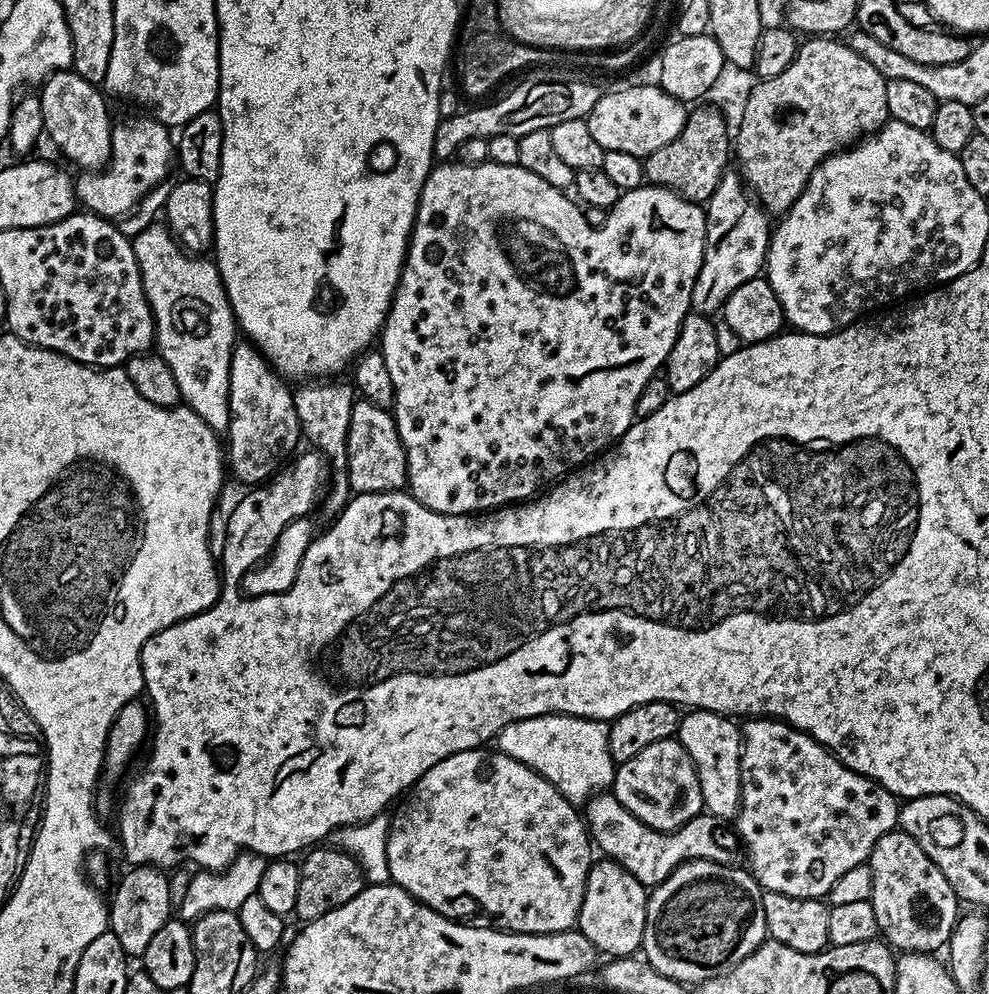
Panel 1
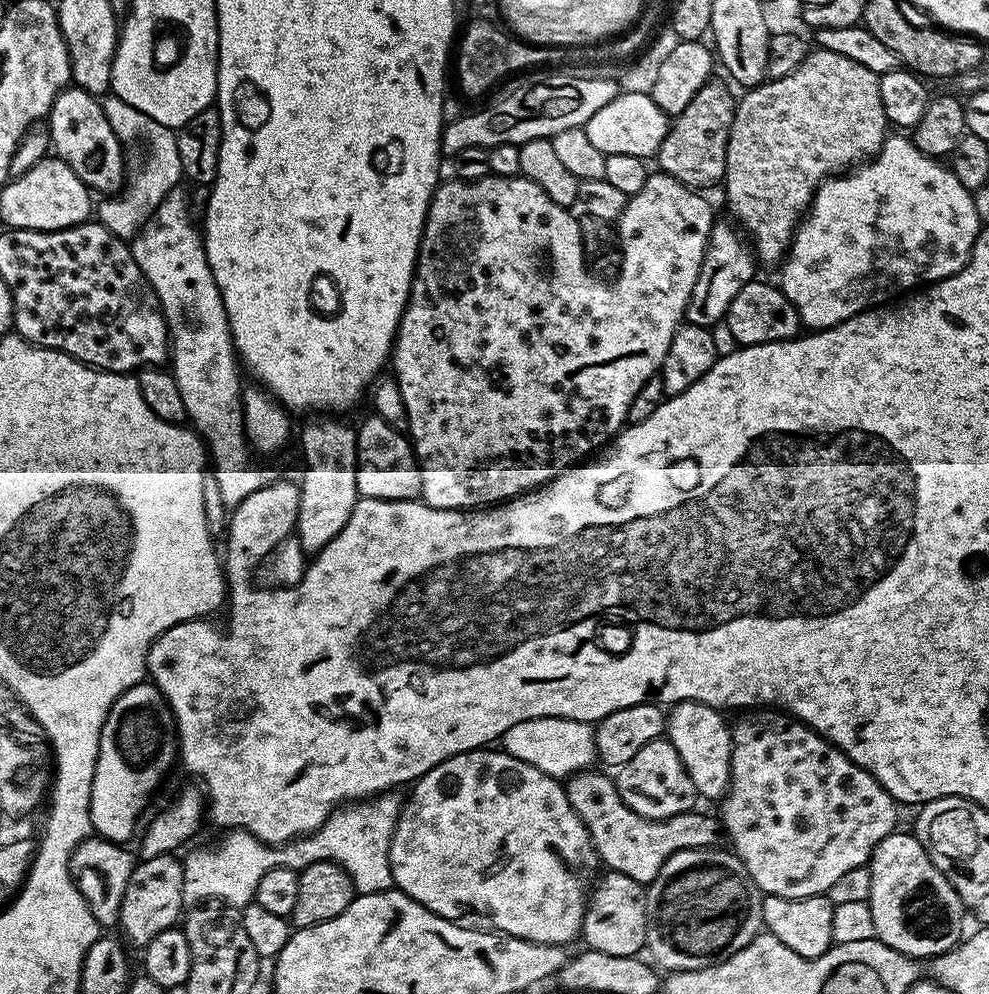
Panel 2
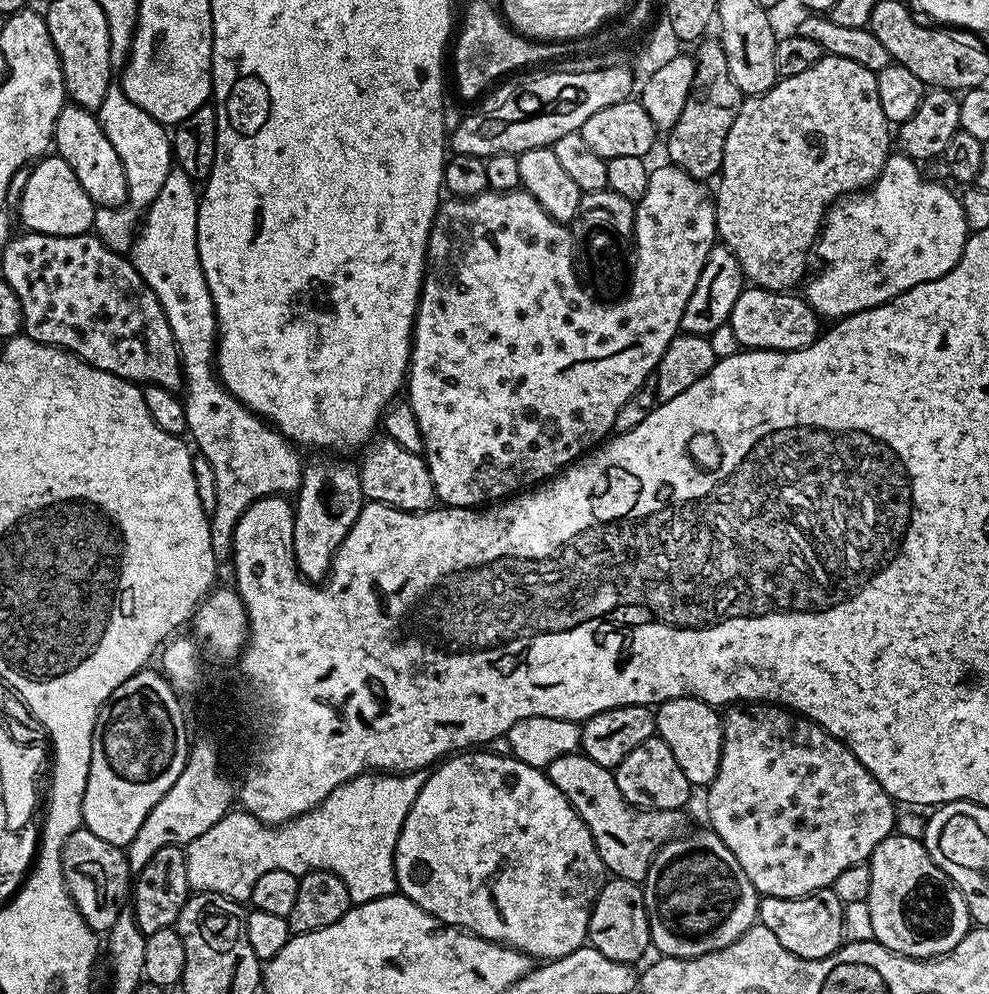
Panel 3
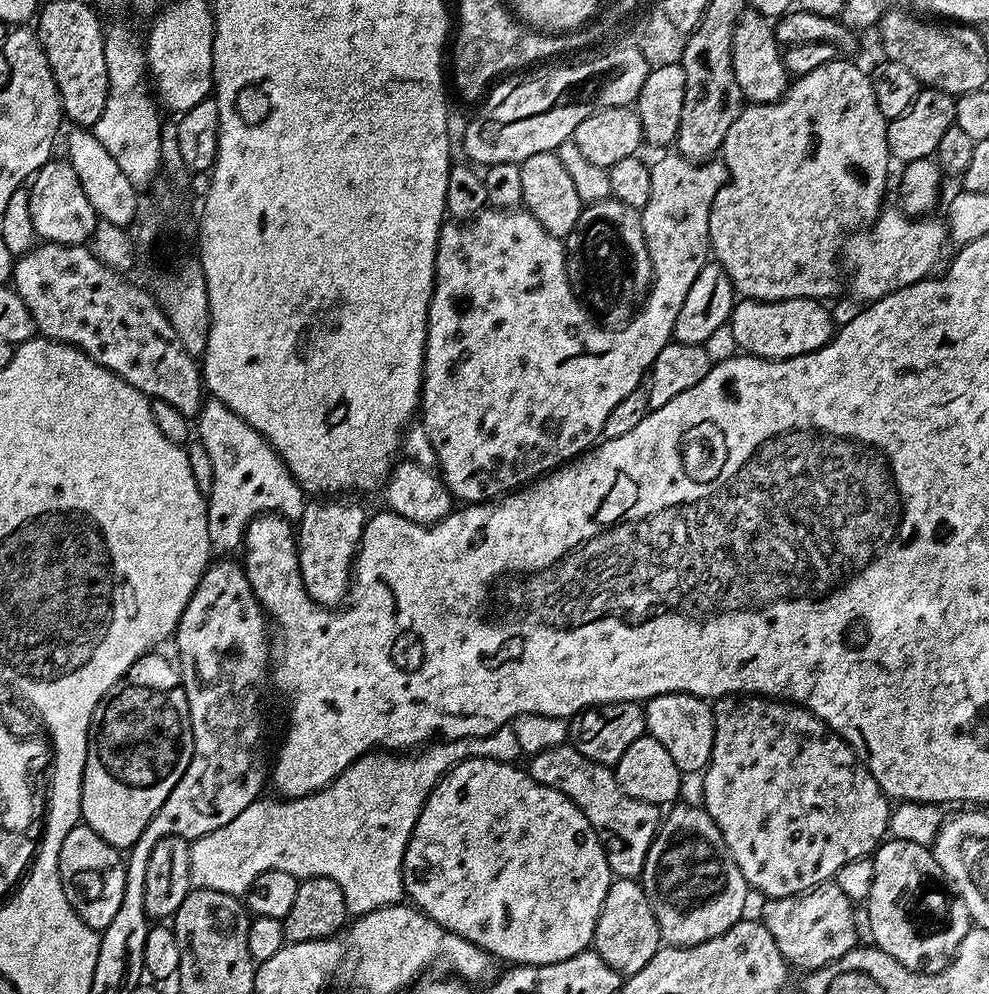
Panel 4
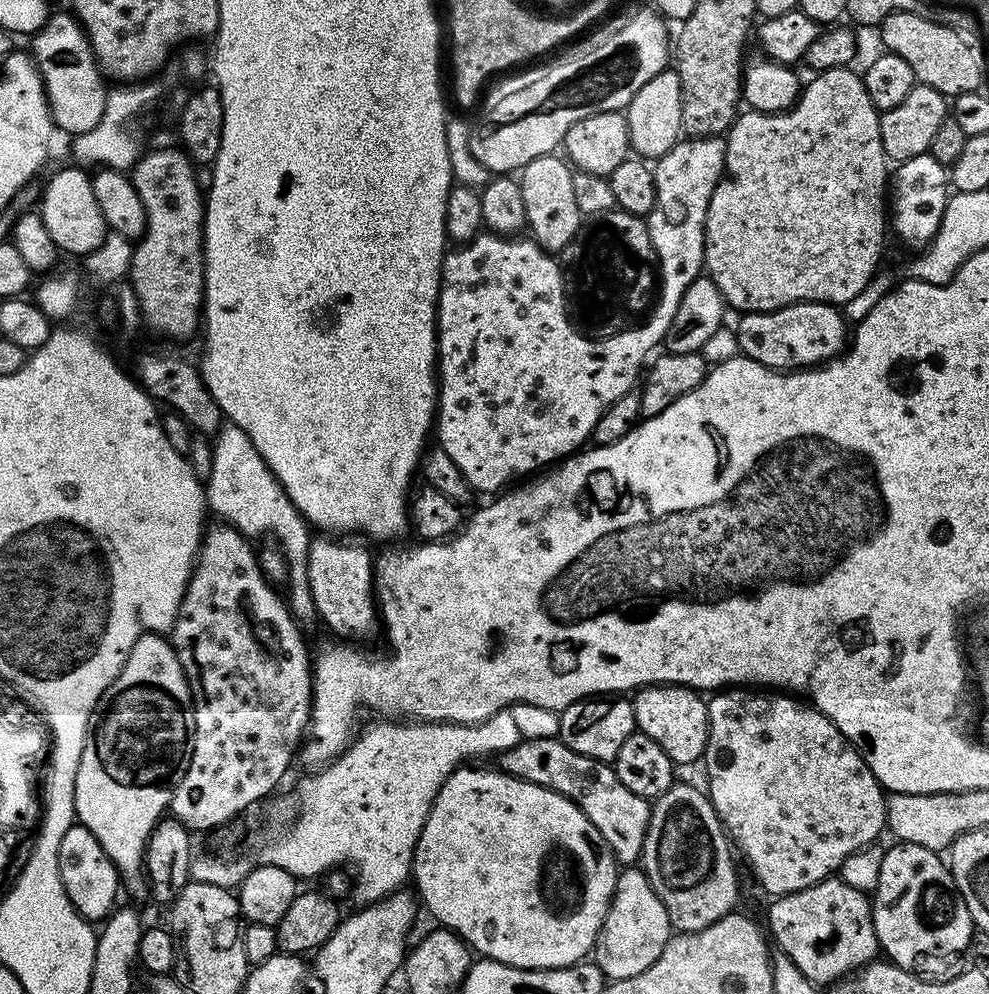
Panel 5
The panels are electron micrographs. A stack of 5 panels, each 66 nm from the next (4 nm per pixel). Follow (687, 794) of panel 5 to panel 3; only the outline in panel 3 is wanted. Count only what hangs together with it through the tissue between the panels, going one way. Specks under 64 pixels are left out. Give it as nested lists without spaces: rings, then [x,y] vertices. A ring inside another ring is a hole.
[[[711,830],[687,832],[673,836],[661,846],[642,885],[652,935],[651,947],[657,948],[660,956],[694,958],[722,950],[730,946],[730,942],[738,942],[738,938],[742,938],[742,934],[746,934],[758,920],[761,897],[750,878],[746,878],[746,870],[738,866],[738,858],[730,854],[726,842]]]

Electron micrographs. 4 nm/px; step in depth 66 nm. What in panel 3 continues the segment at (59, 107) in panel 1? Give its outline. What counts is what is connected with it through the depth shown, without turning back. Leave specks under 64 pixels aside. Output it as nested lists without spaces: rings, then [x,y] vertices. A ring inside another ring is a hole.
[[[65,106],[58,114],[54,152],[71,166],[78,182],[82,182],[82,190],[86,190],[86,194],[90,194],[92,203],[97,208],[120,208],[127,204],[128,190],[122,161],[118,158],[113,143],[103,133],[95,111]]]

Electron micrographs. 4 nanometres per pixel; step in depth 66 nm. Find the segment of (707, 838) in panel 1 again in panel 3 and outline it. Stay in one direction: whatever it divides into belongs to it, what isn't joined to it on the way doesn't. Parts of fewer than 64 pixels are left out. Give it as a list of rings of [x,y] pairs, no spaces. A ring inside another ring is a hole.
[[[583,751],[554,758],[554,762],[547,766],[546,775],[558,790],[562,790],[572,809],[590,830],[605,869],[615,879],[643,885],[656,852],[685,827],[685,813],[681,809],[654,810],[626,802],[626,798],[622,798],[622,790],[618,790],[615,771],[598,766],[598,762],[584,755]]]

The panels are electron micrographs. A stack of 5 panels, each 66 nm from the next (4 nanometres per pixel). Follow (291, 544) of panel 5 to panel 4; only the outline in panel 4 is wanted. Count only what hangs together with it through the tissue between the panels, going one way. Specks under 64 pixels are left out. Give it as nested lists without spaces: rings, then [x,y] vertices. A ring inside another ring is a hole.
[[[215,398],[205,399],[200,415],[195,417],[194,432],[198,442],[206,446],[210,466],[214,466],[214,482],[206,494],[206,526],[213,553],[232,554],[235,548],[237,551],[248,523],[263,517],[263,512],[277,512],[292,522],[302,518],[306,503],[304,489],[292,477],[274,446],[254,426],[238,418],[230,406]]]

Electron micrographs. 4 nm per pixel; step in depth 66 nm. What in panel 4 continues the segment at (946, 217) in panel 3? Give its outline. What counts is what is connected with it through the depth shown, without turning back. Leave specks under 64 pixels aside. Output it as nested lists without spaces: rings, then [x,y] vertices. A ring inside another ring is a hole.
[[[885,207],[881,211],[875,224],[859,234],[853,235],[846,244],[846,260],[848,256],[848,268],[852,271],[852,277],[846,280],[846,284],[852,287],[851,295],[861,302],[881,300],[886,294],[897,292],[919,280],[933,275],[932,267],[940,260],[944,247],[950,241],[950,229],[943,219],[913,218],[901,211],[899,207]]]

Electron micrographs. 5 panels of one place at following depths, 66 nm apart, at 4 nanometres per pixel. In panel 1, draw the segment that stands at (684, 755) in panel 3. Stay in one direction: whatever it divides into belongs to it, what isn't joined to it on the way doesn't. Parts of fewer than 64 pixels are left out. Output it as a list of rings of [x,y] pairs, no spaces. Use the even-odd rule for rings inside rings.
[[[688,710],[681,715],[678,739],[696,767],[707,815],[731,821],[740,808],[742,732],[737,721],[719,712]]]

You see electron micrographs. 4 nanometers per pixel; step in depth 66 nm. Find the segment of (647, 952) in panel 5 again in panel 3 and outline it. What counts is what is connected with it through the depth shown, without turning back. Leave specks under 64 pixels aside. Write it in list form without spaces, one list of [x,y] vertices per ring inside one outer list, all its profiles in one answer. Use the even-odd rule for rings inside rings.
[[[609,879],[592,903],[587,943],[614,962],[631,965],[644,951],[649,951],[651,942],[643,887],[629,880]]]

